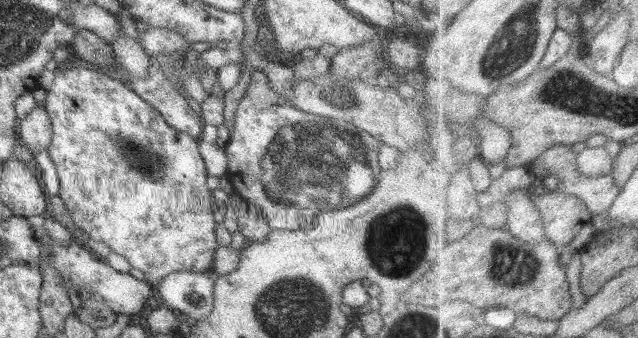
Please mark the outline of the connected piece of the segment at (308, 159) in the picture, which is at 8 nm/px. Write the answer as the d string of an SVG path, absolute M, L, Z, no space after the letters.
M254 69L252 75L250 75L250 85L248 85L234 113L232 133L230 134L225 148L228 166L226 177L233 185L234 193L238 194L240 198L243 198L244 202L254 203L254 205L264 213L264 217L266 217L266 221L268 221L268 225L271 226L271 229L280 230L280 232L304 229L305 227L312 226L316 222L317 214L321 211L327 212L354 205L356 202L359 202L360 199L364 199L368 194L372 193L375 184L379 182L378 179L382 179L382 170L384 169L380 168L380 173L374 173L372 167L368 165L368 161L364 159L364 155L366 155L366 153L364 153L364 143L362 143L362 139L358 139L358 137L370 137L370 134L358 128L354 129L354 126L348 129L348 123L340 124L340 122L326 119L324 116L317 116L306 113L304 110L296 109L296 107L288 105L285 100L277 102L277 100L275 100L277 95L267 89L265 82L267 82L266 74L264 74L262 70L258 71Z

